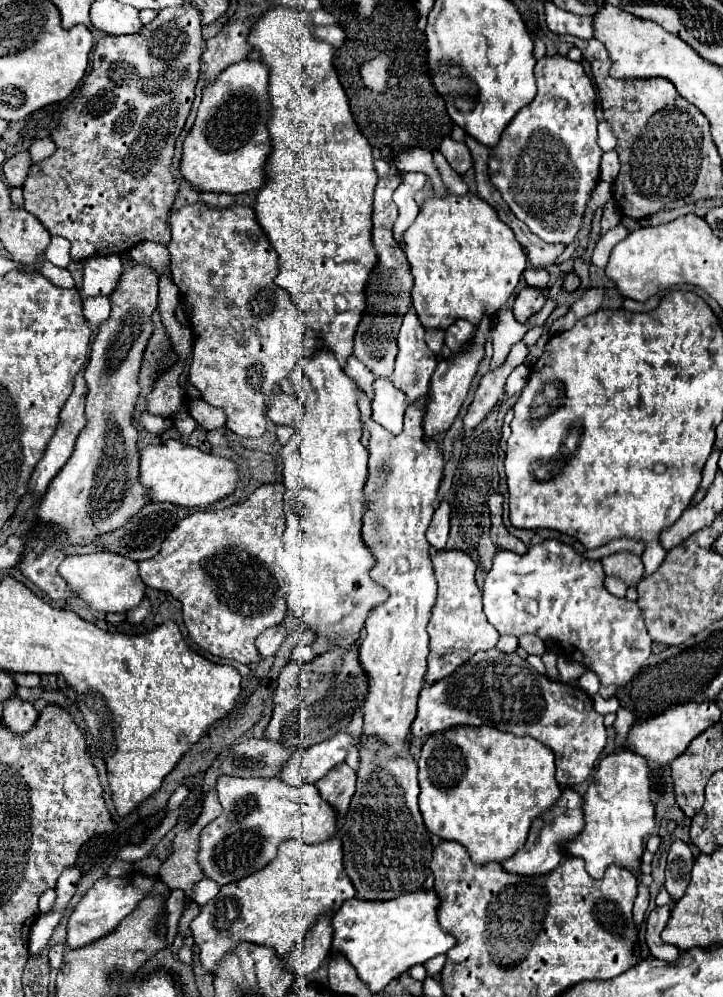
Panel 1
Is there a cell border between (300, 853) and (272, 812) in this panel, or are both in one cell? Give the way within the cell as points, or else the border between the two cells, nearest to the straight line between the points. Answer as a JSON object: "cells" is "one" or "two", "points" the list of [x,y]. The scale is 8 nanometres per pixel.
{"cells":"two","points":[[250,876],[270,864],[278,855],[282,842],[286,840],[296,839],[306,844],[319,844],[338,836]]}

